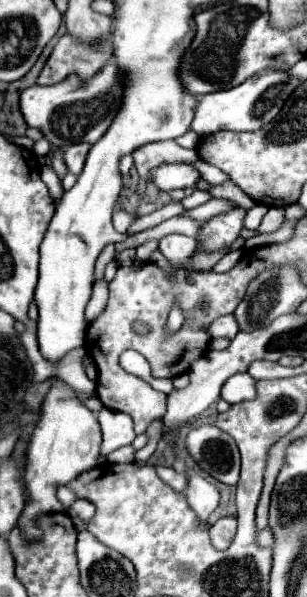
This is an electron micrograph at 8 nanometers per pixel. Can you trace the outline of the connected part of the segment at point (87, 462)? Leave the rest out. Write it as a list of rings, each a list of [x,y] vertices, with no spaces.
[[[58,375],[50,377],[50,381],[52,381],[52,387],[42,403],[42,413],[38,423],[34,425],[28,453],[26,453],[28,465],[26,465],[24,481],[26,481],[30,501],[22,511],[18,527],[30,539],[38,537],[38,527],[34,525],[36,517],[64,511],[64,505],[56,499],[56,489],[72,481],[78,473],[84,473],[86,469],[94,469],[94,463],[102,445],[102,429],[98,425],[98,419],[84,405],[84,401],[80,399],[80,393],[74,391],[68,383],[64,383]]]

